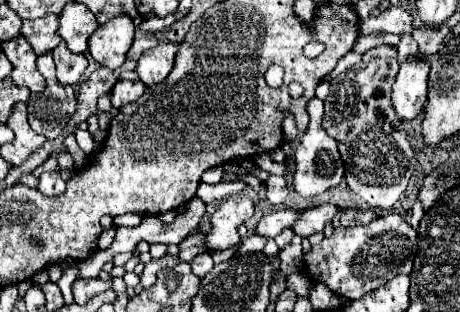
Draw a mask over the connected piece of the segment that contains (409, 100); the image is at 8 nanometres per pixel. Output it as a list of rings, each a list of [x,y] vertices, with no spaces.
[[[420,58],[400,64],[400,72],[392,86],[392,106],[400,120],[414,120],[426,104],[430,66]]]

